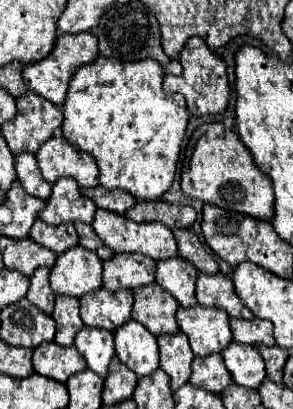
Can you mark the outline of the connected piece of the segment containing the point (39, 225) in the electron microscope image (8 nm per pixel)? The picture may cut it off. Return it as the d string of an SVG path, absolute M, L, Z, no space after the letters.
M37 219L33 223L33 227L29 231L29 237L35 243L41 243L43 247L49 247L57 255L79 243L79 237L77 237L77 231L75 231L73 223L69 223L69 225L47 225L41 219Z

